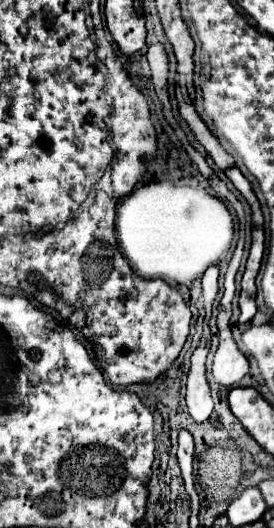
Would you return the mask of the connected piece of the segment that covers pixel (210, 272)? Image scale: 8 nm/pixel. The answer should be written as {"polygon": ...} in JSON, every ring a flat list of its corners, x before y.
{"polygon":[[211,267,207,269,207,273,203,275,201,283,203,283,203,299,205,299,205,307,213,307,213,301,217,297,219,285,217,285,217,277,219,277,219,269]]}

